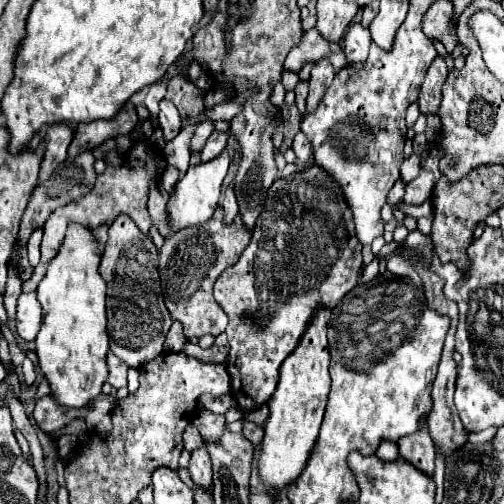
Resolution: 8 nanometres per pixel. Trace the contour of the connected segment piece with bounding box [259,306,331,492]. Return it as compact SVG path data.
M327 308L315 310L305 334L297 348L285 358L279 370L279 384L269 404L269 420L265 424L265 436L261 442L259 476L269 492L285 488L301 472L309 458L309 452L317 440L323 420L327 394L331 386L329 378L329 344L327 344Z

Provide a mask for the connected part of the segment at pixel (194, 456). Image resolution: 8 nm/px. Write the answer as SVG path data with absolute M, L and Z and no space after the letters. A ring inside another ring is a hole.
M205 446L191 452L189 472L197 486L207 486L207 488L211 486L211 460L209 460L209 452Z

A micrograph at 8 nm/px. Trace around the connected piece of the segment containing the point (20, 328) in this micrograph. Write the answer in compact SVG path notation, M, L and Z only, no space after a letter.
M35 292L21 294L19 300L17 300L17 316L15 316L17 334L27 342L35 340L35 336L39 332L39 326L41 326L41 310L39 310L39 306L41 304L39 304Z

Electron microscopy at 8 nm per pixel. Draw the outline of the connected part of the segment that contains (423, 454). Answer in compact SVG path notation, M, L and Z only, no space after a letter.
M421 424L417 432L399 438L397 446L399 446L399 456L401 458L405 458L417 470L421 470L429 478L433 478L433 470L435 470L435 446L431 442L431 436L429 436L425 424Z

